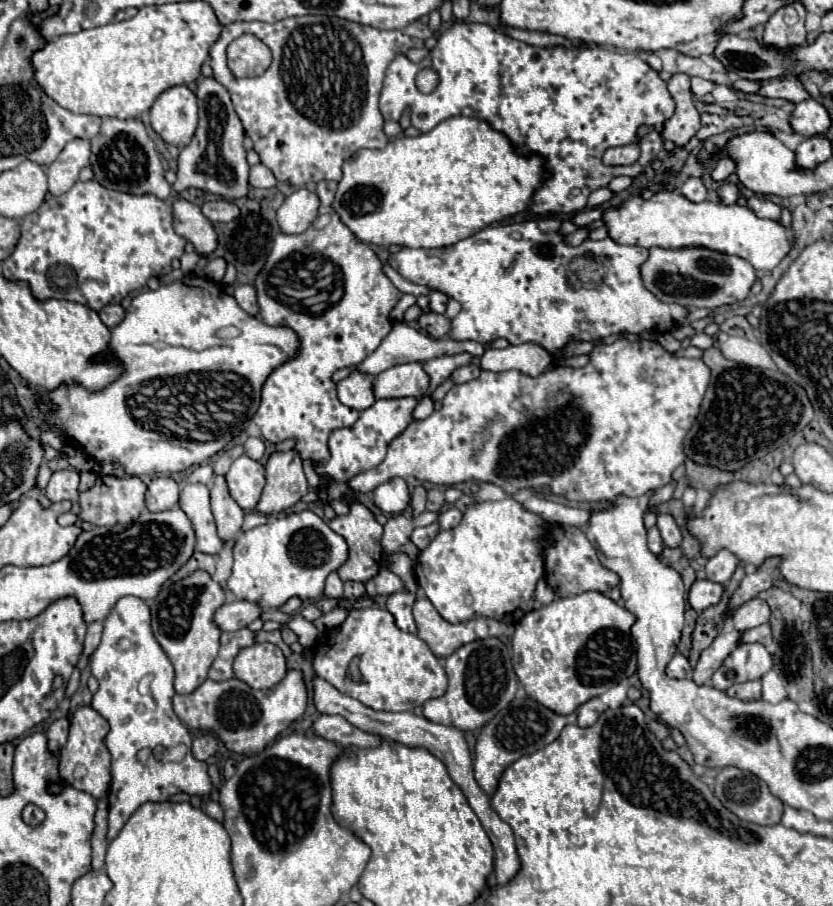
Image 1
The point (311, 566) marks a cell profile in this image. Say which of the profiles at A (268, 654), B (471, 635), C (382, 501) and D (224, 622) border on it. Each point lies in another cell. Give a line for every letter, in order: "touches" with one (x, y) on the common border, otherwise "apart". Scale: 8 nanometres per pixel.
A: apart
B: apart
C: apart
D: touches (250, 600)

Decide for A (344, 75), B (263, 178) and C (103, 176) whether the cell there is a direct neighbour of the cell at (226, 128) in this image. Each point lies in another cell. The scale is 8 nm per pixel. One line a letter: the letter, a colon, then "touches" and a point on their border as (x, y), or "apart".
A: touches (231, 102)
B: touches (247, 178)
C: touches (171, 190)

